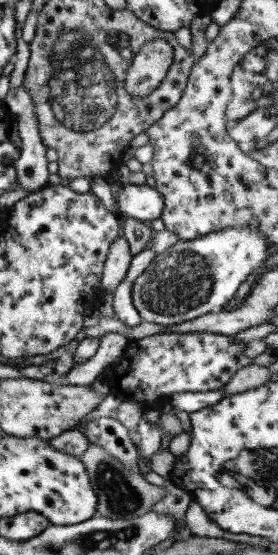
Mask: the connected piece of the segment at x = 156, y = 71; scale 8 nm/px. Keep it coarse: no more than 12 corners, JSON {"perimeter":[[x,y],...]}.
{"perimeter":[[144,42],[128,66],[125,90],[148,95],[165,78],[171,50]]}

